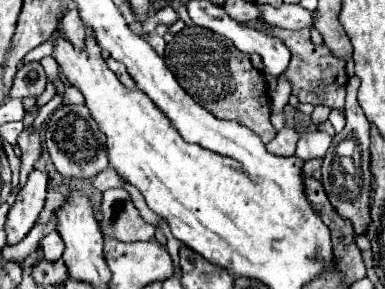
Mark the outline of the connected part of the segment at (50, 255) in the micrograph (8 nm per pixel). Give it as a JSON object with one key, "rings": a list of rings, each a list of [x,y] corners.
{"rings":[[[48,234],[40,244],[44,248],[44,258],[52,260],[52,262],[58,260],[62,256],[62,252],[64,252],[64,242],[62,242],[60,234]]]}

